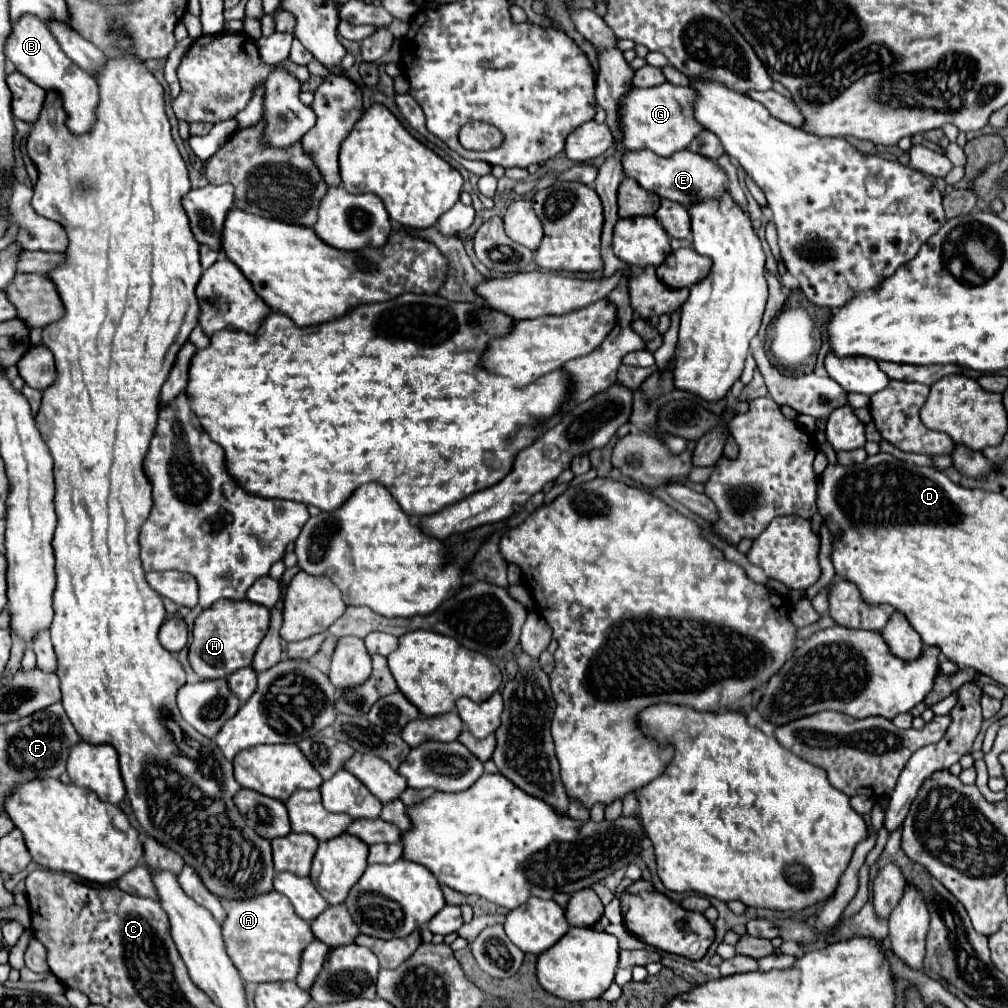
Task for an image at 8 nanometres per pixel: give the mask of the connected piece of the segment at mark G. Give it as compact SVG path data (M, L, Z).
M666 81L656 87L630 85L626 93L628 95L622 95L622 103L618 107L622 145L626 149L650 149L656 155L672 155L686 149L686 145L690 145L702 131L702 125L694 119L694 91L690 87L678 87Z

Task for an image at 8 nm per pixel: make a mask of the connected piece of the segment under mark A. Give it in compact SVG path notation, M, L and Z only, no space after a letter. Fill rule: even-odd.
M270 891L250 899L220 899L220 903L226 911L222 939L242 981L294 981L300 969L300 953L314 939L314 935L310 931L310 923L298 919L290 901L284 895Z

